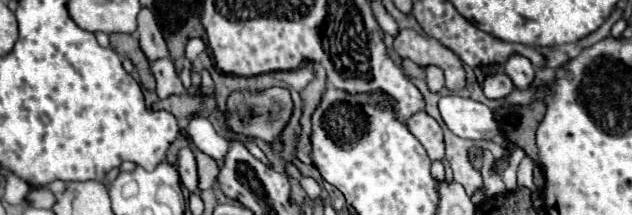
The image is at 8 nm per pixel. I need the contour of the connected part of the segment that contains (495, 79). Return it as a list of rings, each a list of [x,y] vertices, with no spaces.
[[[496,73],[496,75],[486,77],[482,89],[484,89],[484,95],[488,99],[504,99],[504,97],[508,97],[514,91],[514,85],[512,85],[508,75]]]

